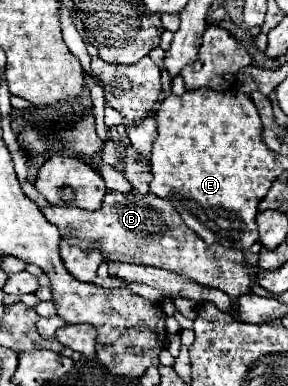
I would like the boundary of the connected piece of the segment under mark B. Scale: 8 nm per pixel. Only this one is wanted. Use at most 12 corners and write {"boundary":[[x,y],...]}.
{"boundary":[[108,190],[96,212],[42,208],[62,238],[176,270],[230,298],[256,270],[166,200]]}

